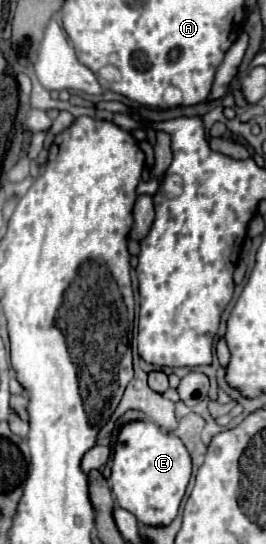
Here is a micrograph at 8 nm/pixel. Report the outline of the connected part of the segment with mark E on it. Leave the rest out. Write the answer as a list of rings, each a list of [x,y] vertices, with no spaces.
[[[141,420],[125,424],[119,432],[111,462],[111,490],[121,508],[137,516],[141,524],[169,524],[179,510],[191,478],[191,458],[183,442],[159,430],[157,424]]]

